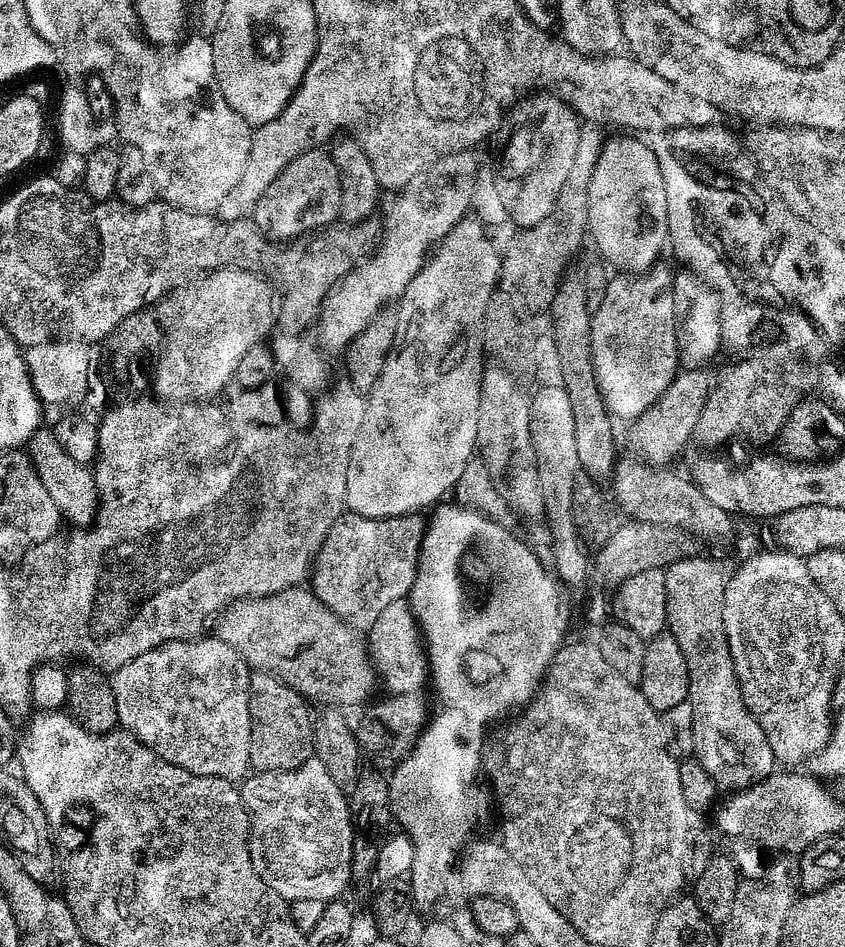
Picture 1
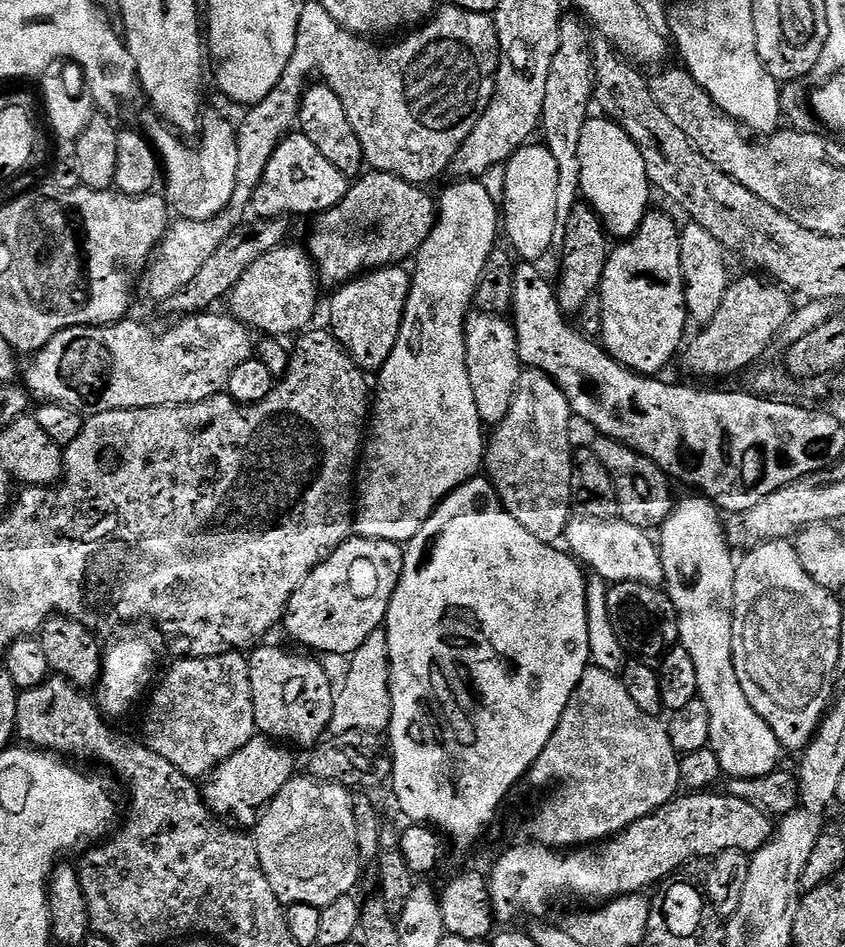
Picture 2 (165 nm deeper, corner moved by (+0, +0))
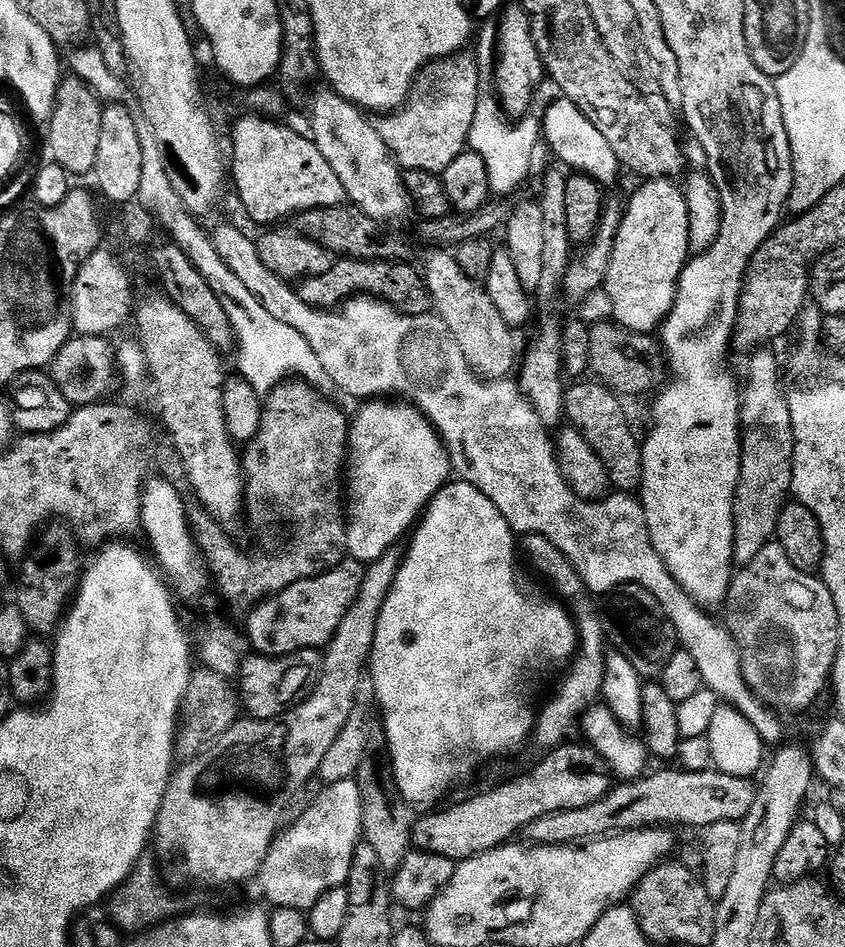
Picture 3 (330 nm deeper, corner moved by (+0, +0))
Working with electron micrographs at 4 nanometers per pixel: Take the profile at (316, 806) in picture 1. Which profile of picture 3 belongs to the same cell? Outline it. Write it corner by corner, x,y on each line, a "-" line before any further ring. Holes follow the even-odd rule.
355,779
329,783
310,804
272,841
266,862
260,868
258,883
264,887
269,905
307,910
322,898
322,894
326,894
326,890
347,885
352,859
364,831
362,794

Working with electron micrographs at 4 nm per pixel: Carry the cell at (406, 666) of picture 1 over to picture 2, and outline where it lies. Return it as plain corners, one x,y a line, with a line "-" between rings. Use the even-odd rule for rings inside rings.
383,629
373,632
349,657
350,666
342,688
335,693
334,714
331,715
331,735
356,731
380,734
387,731
392,717
389,694
388,636

